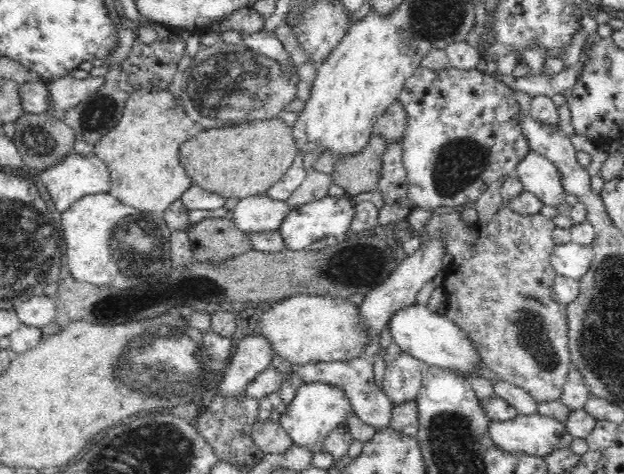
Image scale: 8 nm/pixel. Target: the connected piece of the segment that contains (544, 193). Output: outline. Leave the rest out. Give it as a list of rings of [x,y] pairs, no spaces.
[[[531,150],[516,167],[514,175],[525,190],[537,195],[546,206],[558,207],[564,203],[566,191],[559,170],[543,154]]]

